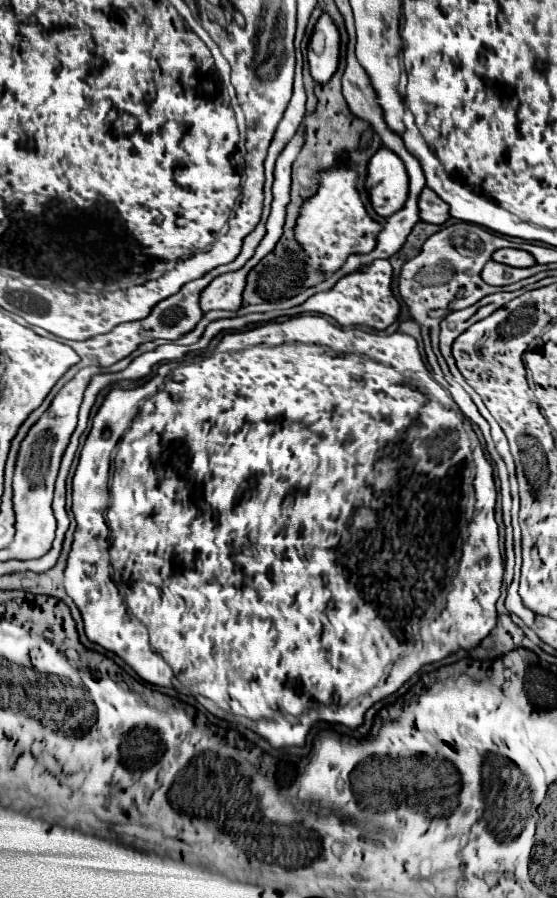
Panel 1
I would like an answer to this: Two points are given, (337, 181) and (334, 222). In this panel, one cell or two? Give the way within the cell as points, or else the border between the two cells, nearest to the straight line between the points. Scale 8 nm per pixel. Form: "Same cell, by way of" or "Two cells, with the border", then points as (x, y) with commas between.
Same cell, by way of (332, 204)

